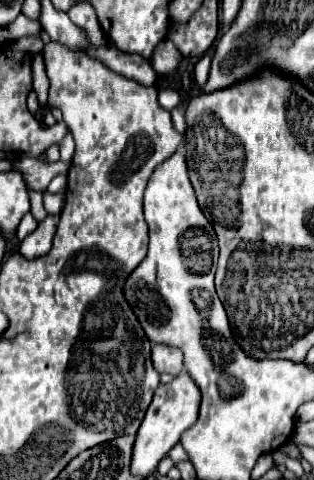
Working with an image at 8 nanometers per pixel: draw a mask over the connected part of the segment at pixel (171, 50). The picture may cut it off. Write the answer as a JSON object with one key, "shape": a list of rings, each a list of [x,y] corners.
{"shape":[[[164,42],[160,46],[154,48],[152,56],[150,56],[150,66],[158,72],[158,74],[170,74],[178,68],[182,56],[174,46],[164,46]]]}

